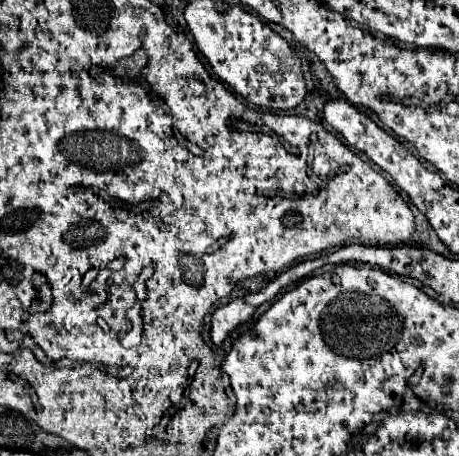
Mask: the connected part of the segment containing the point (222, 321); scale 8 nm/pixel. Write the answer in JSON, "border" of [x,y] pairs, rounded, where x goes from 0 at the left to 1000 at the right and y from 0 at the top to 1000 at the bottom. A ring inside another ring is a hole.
{"border":[[[510,656],[497,669],[475,673],[462,686],[462,708],[458,708],[458,743],[466,757],[479,757],[497,730],[505,730],[523,708],[540,704],[549,695],[558,673],[540,669],[532,656]]]}

